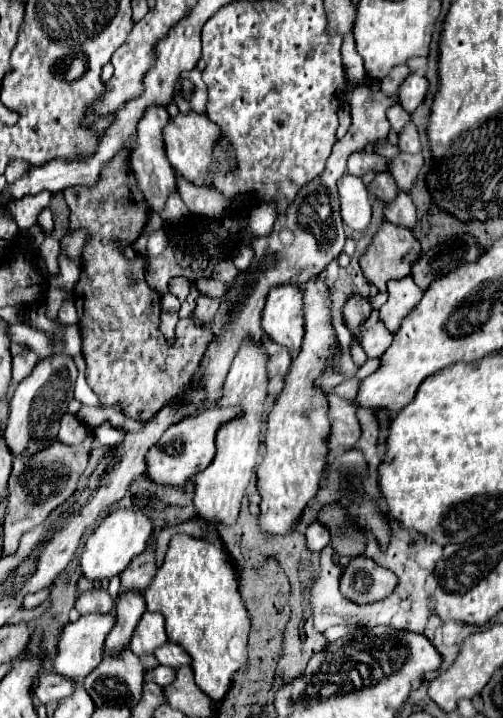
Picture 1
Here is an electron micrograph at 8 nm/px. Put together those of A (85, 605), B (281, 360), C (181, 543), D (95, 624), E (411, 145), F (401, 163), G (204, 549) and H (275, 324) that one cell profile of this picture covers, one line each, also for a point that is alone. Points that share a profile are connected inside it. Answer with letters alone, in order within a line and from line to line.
A
B
C G
D
E
F
H

